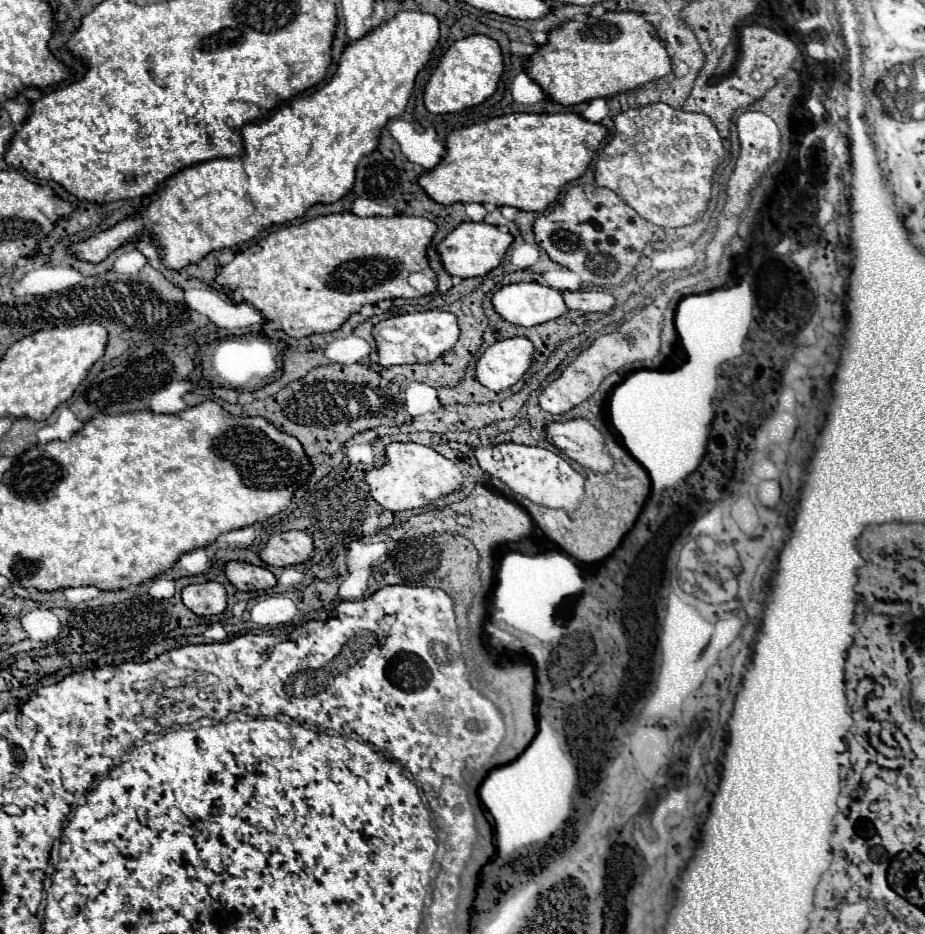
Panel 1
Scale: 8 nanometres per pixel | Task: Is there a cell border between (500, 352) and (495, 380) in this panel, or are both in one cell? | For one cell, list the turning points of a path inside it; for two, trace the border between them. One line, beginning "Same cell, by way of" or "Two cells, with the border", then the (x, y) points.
Same cell, by way of (503, 366)

